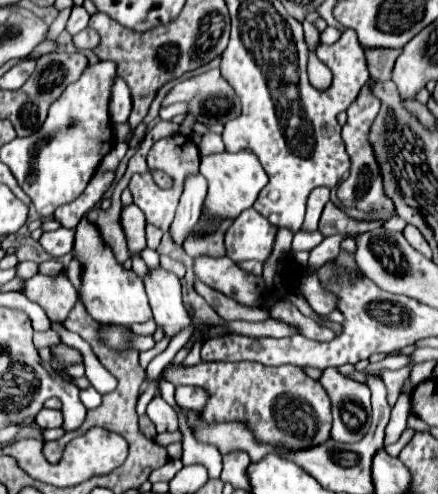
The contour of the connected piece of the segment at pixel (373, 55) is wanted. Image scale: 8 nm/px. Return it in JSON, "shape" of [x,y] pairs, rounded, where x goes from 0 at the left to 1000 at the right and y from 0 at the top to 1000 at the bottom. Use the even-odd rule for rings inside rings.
{"shape":[[[836,97],[836,126],[854,162],[890,162],[895,134],[913,113],[909,97]]]}

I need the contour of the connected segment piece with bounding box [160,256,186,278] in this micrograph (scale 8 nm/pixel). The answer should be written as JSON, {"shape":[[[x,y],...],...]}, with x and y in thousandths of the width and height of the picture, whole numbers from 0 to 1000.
{"shape":[[[365,518],[365,530],[370,530],[370,543],[374,547],[384,547],[384,551],[397,551],[406,563],[420,563],[420,538],[411,534],[411,530],[402,530],[402,526],[393,526],[393,522],[384,522],[384,518]]]}

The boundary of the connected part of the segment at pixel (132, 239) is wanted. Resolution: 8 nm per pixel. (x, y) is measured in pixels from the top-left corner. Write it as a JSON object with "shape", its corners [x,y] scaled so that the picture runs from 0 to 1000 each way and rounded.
{"shape":[[[283,417],[274,433],[274,453],[288,474],[292,506],[301,518],[320,518],[333,502],[333,445],[315,417]]]}

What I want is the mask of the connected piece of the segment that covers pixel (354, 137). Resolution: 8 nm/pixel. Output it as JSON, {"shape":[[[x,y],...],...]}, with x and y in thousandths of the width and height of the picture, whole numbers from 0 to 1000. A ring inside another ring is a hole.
{"shape":[[[831,174],[822,182],[813,206],[795,219],[795,247],[781,259],[781,283],[790,291],[790,308],[799,316],[804,340],[799,340],[795,360],[772,377],[772,401],[776,401],[776,409],[785,417],[817,421],[817,425],[826,425],[836,433],[881,429],[886,437],[904,437],[900,409],[881,397],[877,368],[872,368],[872,348],[868,348],[868,332],[863,332],[858,312],[854,312],[854,300],[845,291],[845,259],[849,259],[863,227],[868,227],[868,215],[872,215],[872,206],[858,194],[849,194],[849,186],[840,186],[840,178]]]}

